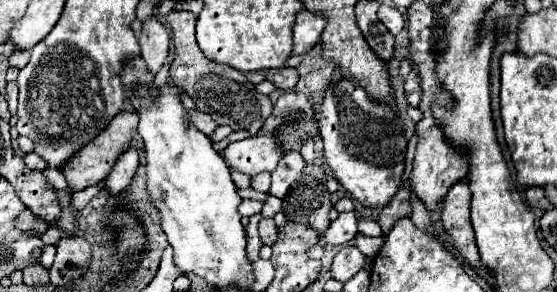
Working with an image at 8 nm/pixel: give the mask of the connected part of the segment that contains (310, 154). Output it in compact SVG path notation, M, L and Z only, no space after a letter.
M313 141L305 143L303 149L301 149L301 153L303 153L303 157L305 157L305 161L307 161L309 165L321 165L321 167L323 167L323 155L313 149Z

